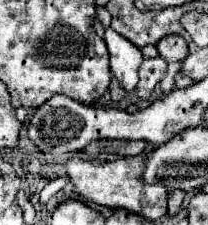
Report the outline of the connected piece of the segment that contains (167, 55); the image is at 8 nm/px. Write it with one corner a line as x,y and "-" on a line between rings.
167,35
157,43
157,51
165,61
183,61
187,57
187,43
183,37

